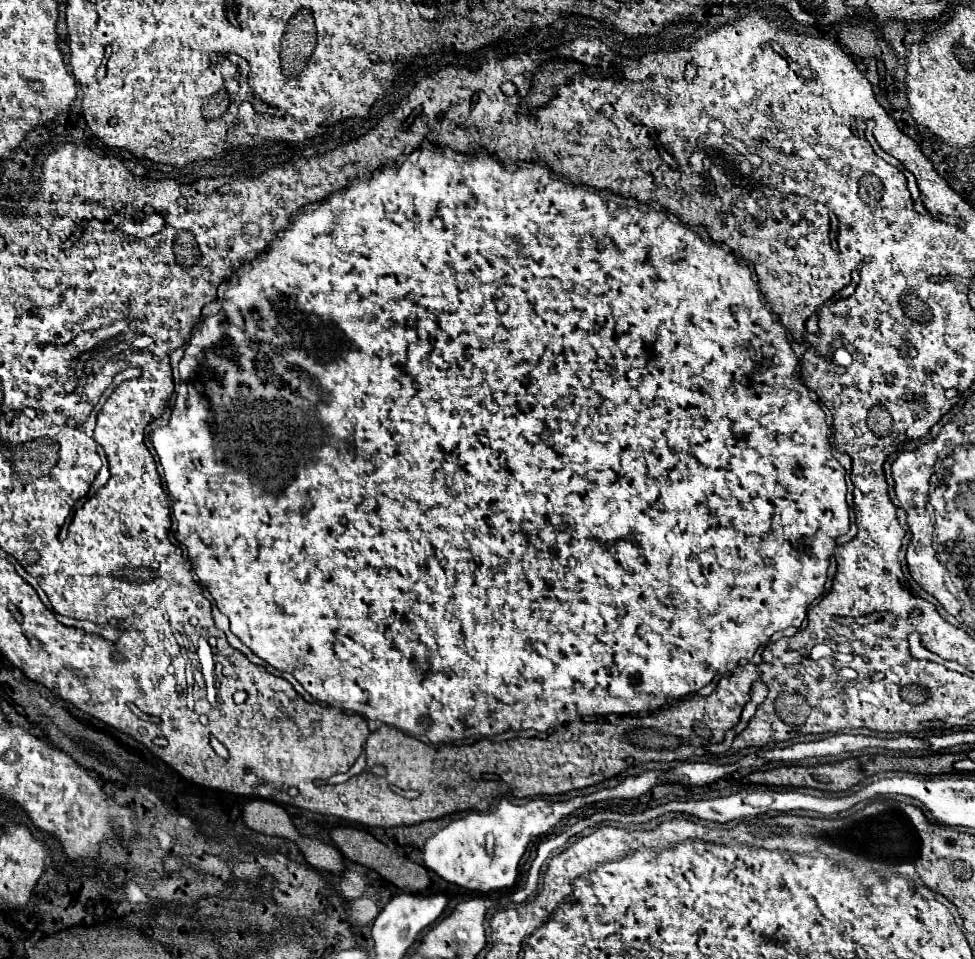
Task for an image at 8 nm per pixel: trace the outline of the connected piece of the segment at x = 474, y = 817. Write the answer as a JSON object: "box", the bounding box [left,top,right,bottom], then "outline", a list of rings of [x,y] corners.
{"box":[424,770,664,891],"outline":[[[648,770],[642,775],[625,778],[618,787],[604,789],[596,795],[588,797],[574,797],[564,801],[546,801],[546,799],[532,799],[524,805],[514,805],[508,799],[500,799],[494,811],[490,813],[468,813],[462,819],[452,821],[448,827],[432,835],[424,845],[424,863],[428,869],[436,871],[444,881],[454,883],[458,887],[470,891],[494,891],[512,887],[518,875],[518,861],[526,851],[526,845],[532,837],[546,833],[554,827],[562,817],[570,815],[574,809],[587,804],[595,804],[605,800],[638,799],[649,791],[664,773],[658,770]]]}

